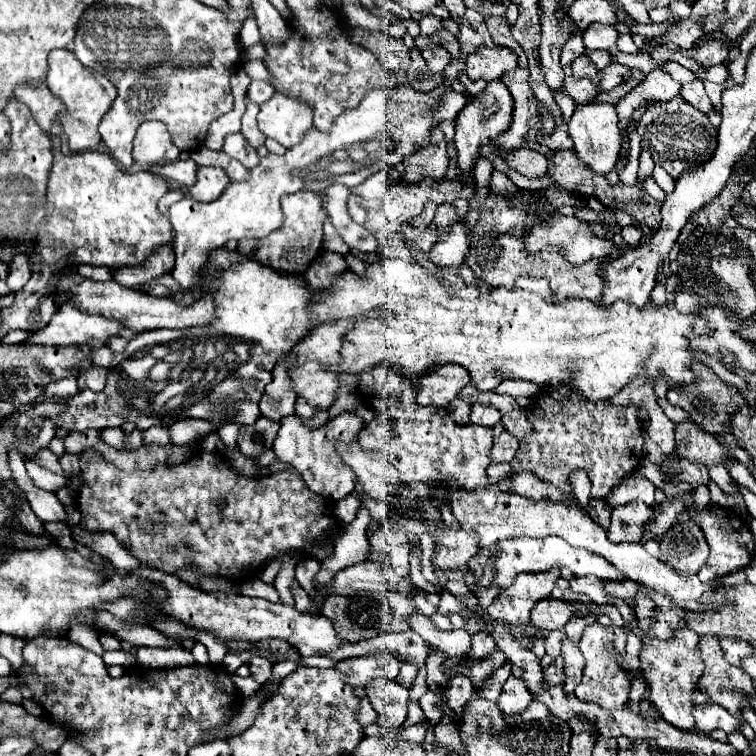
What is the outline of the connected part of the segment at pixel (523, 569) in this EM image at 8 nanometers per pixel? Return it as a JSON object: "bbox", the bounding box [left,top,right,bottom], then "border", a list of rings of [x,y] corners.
{"bbox":[469,537,623,589],"border":[[[519,537],[515,541],[499,541],[495,545],[491,545],[489,549],[479,549],[477,555],[469,559],[469,567],[473,569],[475,577],[481,579],[487,563],[491,563],[491,561],[493,561],[493,569],[495,569],[495,579],[491,585],[497,589],[507,589],[509,585],[513,585],[515,575],[519,575],[519,573],[539,573],[539,571],[547,571],[551,567],[569,567],[573,571],[573,575],[577,575],[577,577],[593,573],[599,579],[607,579],[607,581],[623,579],[623,573],[619,573],[603,557],[599,557],[595,553],[587,553],[585,549],[575,549],[559,537],[545,537],[543,541],[527,539],[527,537]]]}

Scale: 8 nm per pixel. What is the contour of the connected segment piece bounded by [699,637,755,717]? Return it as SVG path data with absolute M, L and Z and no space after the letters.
M701 637L699 651L705 663L705 673L699 681L699 691L705 691L713 703L723 705L731 715L743 717L739 703L743 699L749 699L749 695L755 695L751 677L743 673L743 669L737 669L723 661L717 637Z

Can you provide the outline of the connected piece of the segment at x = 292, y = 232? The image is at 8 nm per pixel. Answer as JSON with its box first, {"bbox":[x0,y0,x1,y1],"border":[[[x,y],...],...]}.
{"bbox":[237,191,327,275],"border":[[[309,191],[291,193],[281,199],[281,209],[283,209],[283,225],[279,229],[269,233],[265,239],[241,239],[237,251],[241,255],[253,255],[261,263],[271,265],[277,271],[303,275],[305,269],[311,265],[311,261],[317,259],[323,245],[323,221],[327,219],[327,215],[323,213],[321,207],[321,195]]]}

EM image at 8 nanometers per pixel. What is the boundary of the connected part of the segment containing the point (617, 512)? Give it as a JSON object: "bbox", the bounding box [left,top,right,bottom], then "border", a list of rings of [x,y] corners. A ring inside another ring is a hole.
{"bbox":[607,501,655,543],"border":[[[643,501],[629,503],[625,507],[615,507],[611,511],[611,525],[607,537],[611,543],[637,543],[641,541],[645,527],[655,521],[655,509]]]}

